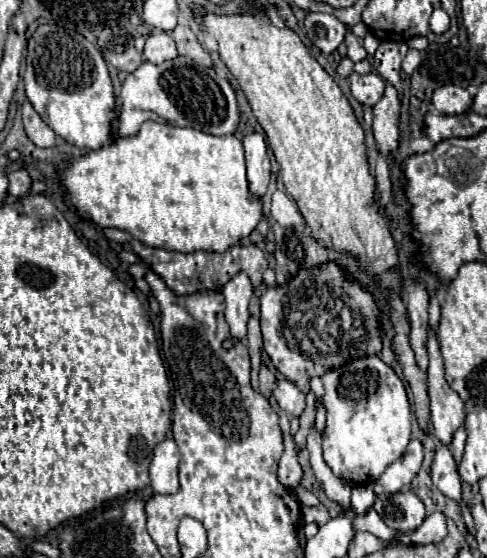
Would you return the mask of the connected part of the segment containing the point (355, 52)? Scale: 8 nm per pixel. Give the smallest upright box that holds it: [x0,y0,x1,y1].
[344,28,366,62]

